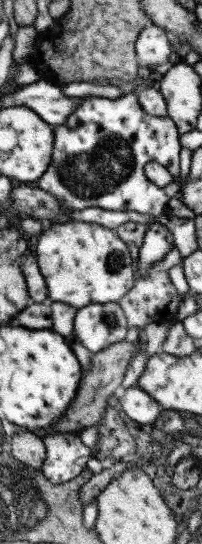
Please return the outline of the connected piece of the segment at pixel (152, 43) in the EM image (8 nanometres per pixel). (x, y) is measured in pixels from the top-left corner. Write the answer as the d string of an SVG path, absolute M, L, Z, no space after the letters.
M155 24L145 26L138 33L134 50L136 57L144 61L149 70L156 65L173 60L173 53L165 30Z

